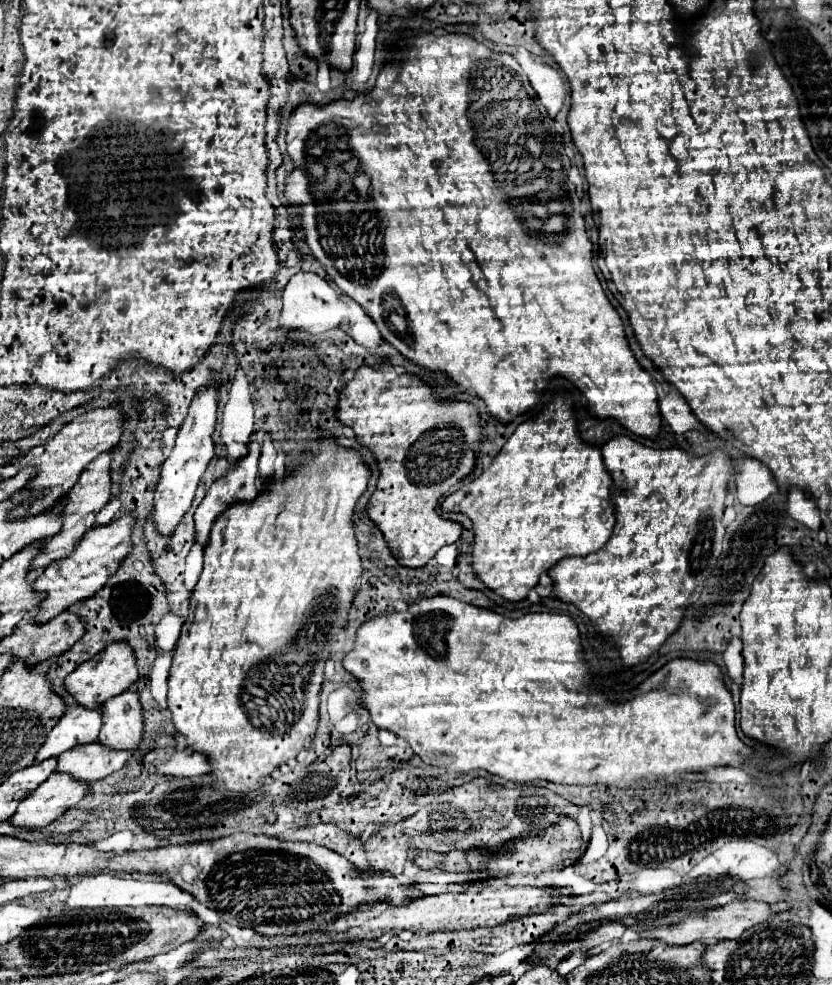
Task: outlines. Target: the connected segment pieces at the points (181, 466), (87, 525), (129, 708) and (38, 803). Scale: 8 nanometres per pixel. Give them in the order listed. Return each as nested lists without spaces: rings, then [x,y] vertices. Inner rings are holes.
[[[212,376],[208,386],[200,388],[200,392],[196,392],[196,396],[190,404],[190,412],[176,436],[176,444],[174,444],[168,460],[162,464],[162,478],[156,486],[156,498],[154,498],[154,522],[156,522],[156,528],[160,534],[174,532],[176,524],[182,520],[184,512],[190,508],[198,482],[200,482],[208,462],[214,456],[212,434],[216,428],[218,402],[220,402],[220,386],[218,386],[218,378]]]
[[[108,450],[108,452],[102,452],[102,456],[98,456],[78,478],[78,482],[74,484],[74,488],[68,492],[68,504],[64,508],[64,524],[62,524],[62,530],[48,538],[46,540],[46,548],[42,550],[40,556],[34,558],[34,564],[32,568],[38,570],[38,568],[46,568],[50,562],[54,560],[60,560],[62,556],[70,554],[76,544],[82,540],[82,536],[92,528],[98,512],[110,502],[112,498],[112,482],[110,482],[110,462],[114,458],[114,450]]]
[[[126,690],[104,702],[104,726],[98,740],[110,748],[136,748],[144,738],[144,710],[138,690]]]
[[[54,772],[46,782],[26,796],[16,814],[10,818],[12,824],[24,828],[42,828],[60,818],[68,808],[76,806],[90,792],[88,784],[66,776],[66,772]]]

